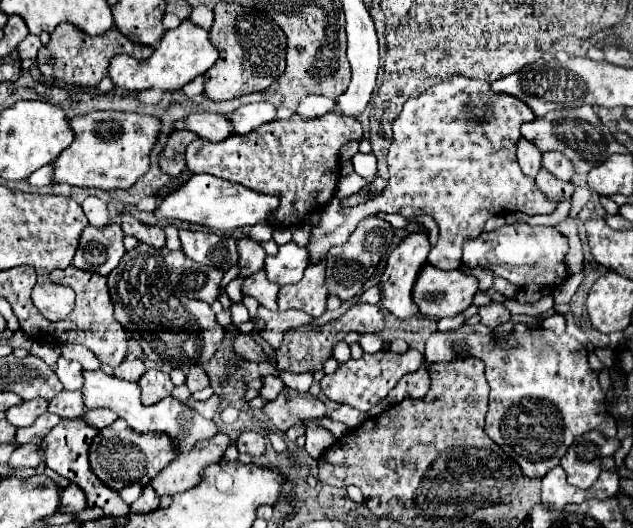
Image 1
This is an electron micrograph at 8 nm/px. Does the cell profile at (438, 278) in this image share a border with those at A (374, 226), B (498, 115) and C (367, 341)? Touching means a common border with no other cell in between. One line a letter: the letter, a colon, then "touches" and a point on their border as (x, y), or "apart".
A: apart
B: touches (442, 269)
C: apart

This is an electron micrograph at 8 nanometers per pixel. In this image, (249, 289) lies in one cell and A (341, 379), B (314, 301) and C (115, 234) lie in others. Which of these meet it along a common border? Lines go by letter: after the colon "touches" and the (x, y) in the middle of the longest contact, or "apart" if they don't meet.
A: apart
B: touches (277, 297)
C: apart

